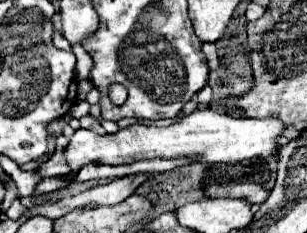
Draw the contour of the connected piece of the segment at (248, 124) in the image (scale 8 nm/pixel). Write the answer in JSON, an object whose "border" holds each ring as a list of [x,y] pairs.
{"border":[[[195,109],[191,115],[169,127],[155,125],[131,125],[121,129],[115,135],[97,135],[89,129],[79,129],[71,137],[69,147],[65,149],[65,159],[69,167],[83,167],[89,163],[105,163],[105,165],[125,165],[141,159],[153,157],[179,157],[191,155],[201,157],[201,163],[239,163],[239,159],[253,159],[263,155],[275,155],[275,147],[279,147],[279,135],[283,125],[279,119],[237,119],[217,111]]]}

